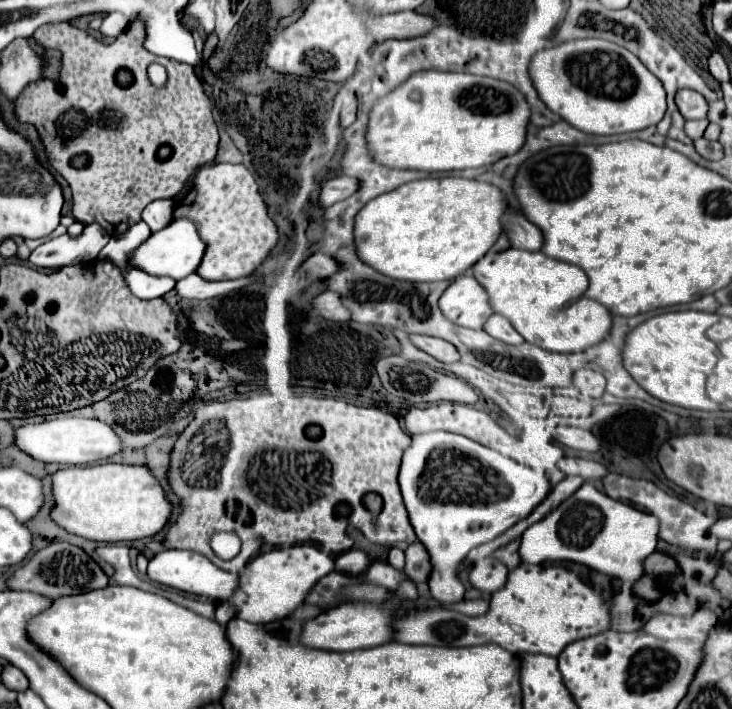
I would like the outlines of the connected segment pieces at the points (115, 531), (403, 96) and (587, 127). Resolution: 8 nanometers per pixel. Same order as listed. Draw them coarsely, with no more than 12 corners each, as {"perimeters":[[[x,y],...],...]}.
{"perimeters":[[[143,465],[51,475],[51,519],[117,543],[151,537],[171,511]],[[419,71],[381,97],[375,163],[493,165],[525,143],[505,81]],[[575,39],[531,57],[539,99],[589,135],[665,115],[625,47]]]}

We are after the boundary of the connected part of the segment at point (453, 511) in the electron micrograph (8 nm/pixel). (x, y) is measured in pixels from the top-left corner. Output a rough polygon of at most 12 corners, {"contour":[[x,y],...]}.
{"contour":[[447,431],[411,435],[399,487],[431,597],[525,519],[545,475]]}

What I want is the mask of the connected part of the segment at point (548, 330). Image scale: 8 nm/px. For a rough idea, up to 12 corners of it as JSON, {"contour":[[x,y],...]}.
{"contour":[[513,247],[473,277],[527,343],[583,351],[611,311],[577,265]]}

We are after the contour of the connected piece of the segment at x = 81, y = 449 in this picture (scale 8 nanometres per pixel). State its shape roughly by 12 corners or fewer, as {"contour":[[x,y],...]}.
{"contour":[[57,417],[15,429],[43,463],[87,465],[121,449],[97,419]]}

